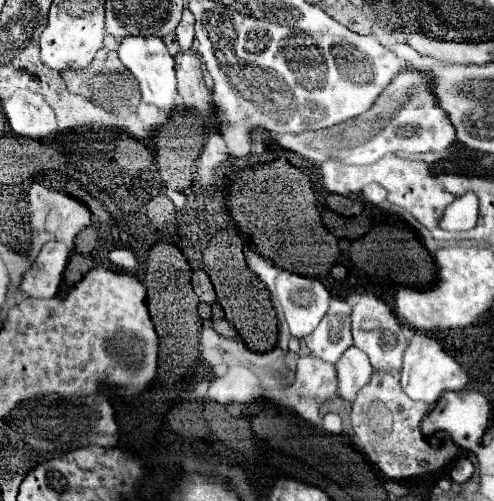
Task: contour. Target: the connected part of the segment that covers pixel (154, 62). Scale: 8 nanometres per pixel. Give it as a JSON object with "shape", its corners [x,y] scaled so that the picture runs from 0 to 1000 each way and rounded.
{"shape":[[[259,72],[243,84],[239,112],[247,128],[271,148],[271,156],[283,168],[287,200],[296,208],[312,208],[320,220],[332,228],[348,228],[356,220],[356,188],[360,188],[360,160],[356,160],[356,140],[352,140],[352,116],[340,104],[336,88],[328,76],[283,76],[283,72]]]}

